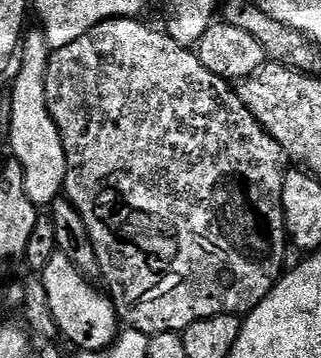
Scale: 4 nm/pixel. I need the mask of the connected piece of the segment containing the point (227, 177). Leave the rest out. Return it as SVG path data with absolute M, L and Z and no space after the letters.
M140 18L108 19L95 29L83 33L71 45L56 48L49 56L47 85L47 109L61 134L65 159L68 161L65 191L69 202L84 204L84 199L93 199L89 208L84 208L86 223L96 225L101 222L113 231L90 230L89 236L99 257L101 279L109 286L115 315L125 322L126 328L141 331L152 336L175 331L184 333L195 321L210 319L216 315L244 317L255 310L269 296L271 289L286 270L285 210L283 209L283 181L287 170L287 156L280 145L261 127L261 122L250 113L249 107L231 86L230 80L212 75L199 61L190 48L179 45L164 30L148 27L140 23Z

